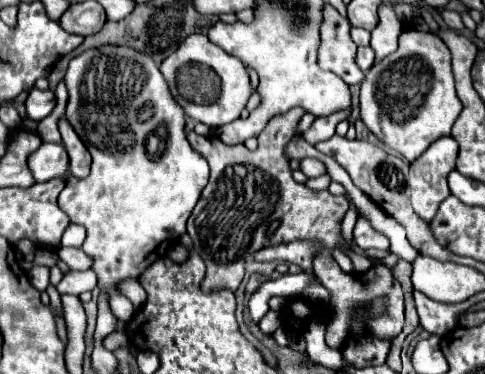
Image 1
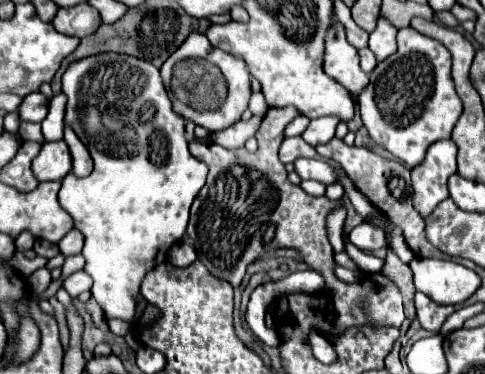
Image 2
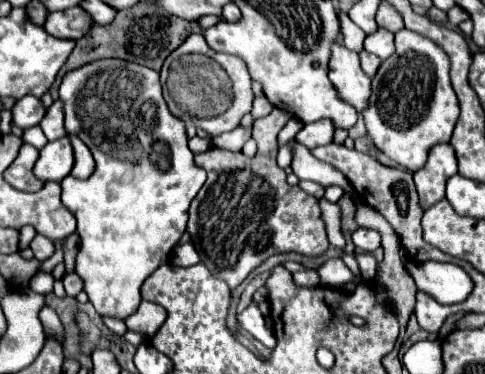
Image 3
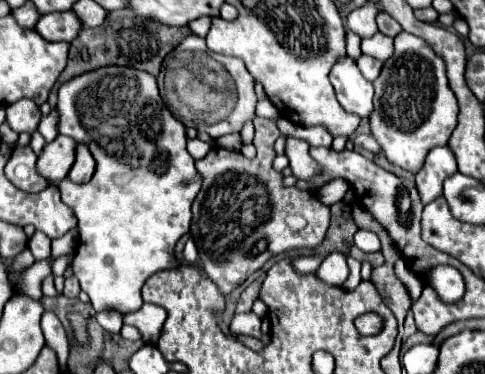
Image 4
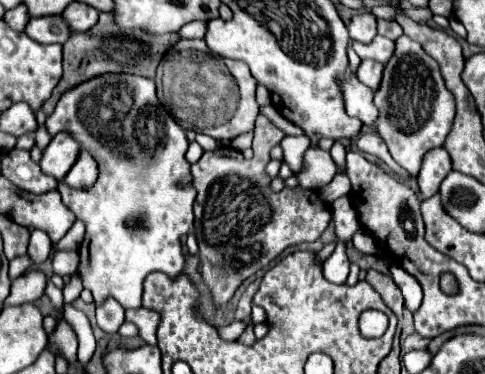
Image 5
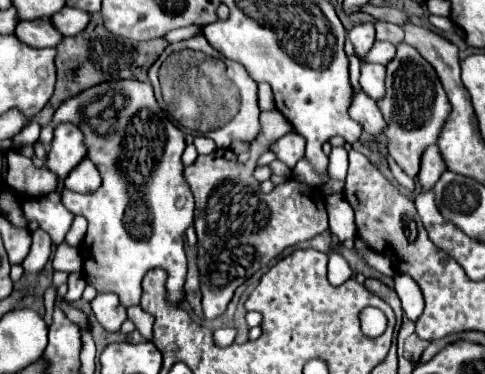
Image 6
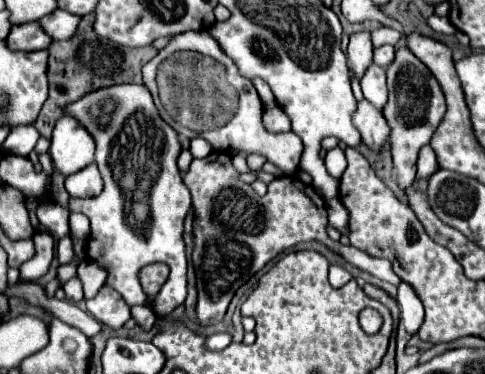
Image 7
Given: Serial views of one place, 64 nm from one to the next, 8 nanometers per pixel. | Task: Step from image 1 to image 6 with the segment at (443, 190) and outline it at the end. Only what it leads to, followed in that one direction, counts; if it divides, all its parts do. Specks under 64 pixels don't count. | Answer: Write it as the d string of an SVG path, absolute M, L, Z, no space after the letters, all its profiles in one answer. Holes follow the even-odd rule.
M430 146L424 156L422 156L422 166L418 172L418 182L422 184L422 190L432 190L436 180L440 180L440 176L446 172L446 164L444 158L440 156L440 148Z

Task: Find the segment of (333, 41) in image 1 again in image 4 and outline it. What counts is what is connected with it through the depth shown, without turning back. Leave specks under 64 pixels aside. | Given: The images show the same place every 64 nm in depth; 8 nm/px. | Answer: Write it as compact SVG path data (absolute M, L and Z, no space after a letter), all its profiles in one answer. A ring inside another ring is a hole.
M348 54L336 58L336 64L332 66L330 72L330 82L336 90L338 102L348 112L354 112L362 118L370 116L374 88L368 80L364 80L354 58L350 58Z

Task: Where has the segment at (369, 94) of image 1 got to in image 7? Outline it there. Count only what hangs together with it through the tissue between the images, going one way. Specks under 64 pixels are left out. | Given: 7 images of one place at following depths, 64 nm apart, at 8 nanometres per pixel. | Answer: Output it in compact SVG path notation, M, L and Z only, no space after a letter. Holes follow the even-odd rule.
M398 48L394 62L388 66L388 104L384 106L384 118L390 124L390 152L396 168L396 182L400 188L412 186L416 178L416 152L430 144L432 132L436 132L446 112L444 92L438 80L432 76L426 64L422 64L408 48Z

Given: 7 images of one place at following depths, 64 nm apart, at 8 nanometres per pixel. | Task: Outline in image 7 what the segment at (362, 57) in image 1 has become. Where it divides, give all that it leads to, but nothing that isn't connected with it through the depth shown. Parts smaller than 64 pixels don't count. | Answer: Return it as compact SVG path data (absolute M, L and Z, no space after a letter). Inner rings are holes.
M370 64L370 66L368 66L368 72L364 72L360 84L362 84L364 98L366 98L368 102L372 102L378 110L382 110L384 104L386 104L386 100L388 100L386 68L376 66L376 64Z

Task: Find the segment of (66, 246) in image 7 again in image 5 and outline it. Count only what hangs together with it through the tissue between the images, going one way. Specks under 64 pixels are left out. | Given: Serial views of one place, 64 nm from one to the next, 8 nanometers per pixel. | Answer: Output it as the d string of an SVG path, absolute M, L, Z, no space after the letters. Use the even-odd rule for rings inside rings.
M56 252L52 264L54 264L54 274L58 274L58 276L76 274L78 254L76 252Z

